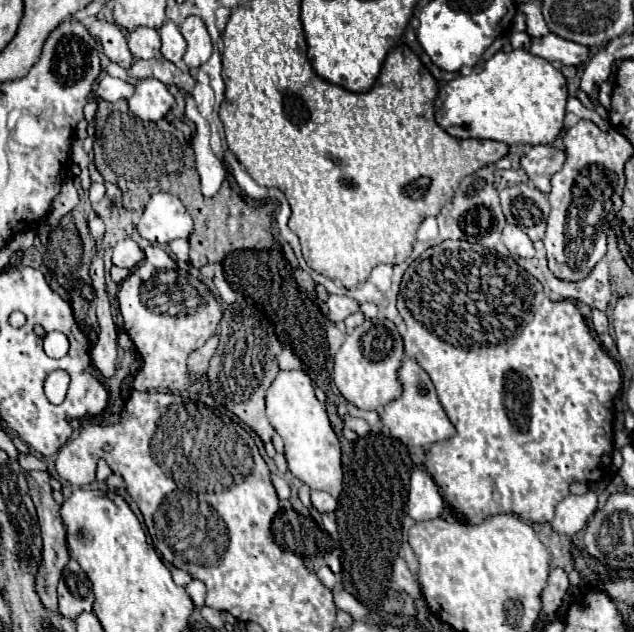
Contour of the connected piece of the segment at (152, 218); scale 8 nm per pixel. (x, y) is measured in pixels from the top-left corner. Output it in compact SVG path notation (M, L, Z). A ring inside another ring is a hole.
M158 192L152 194L138 220L138 234L152 244L168 244L176 238L188 238L192 232L192 218L178 196Z

